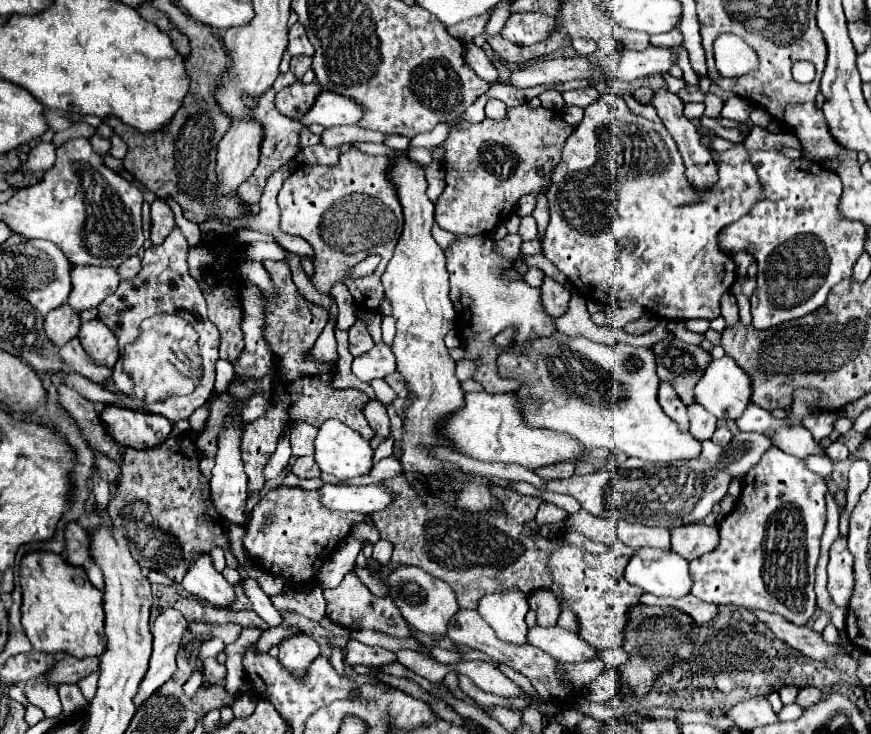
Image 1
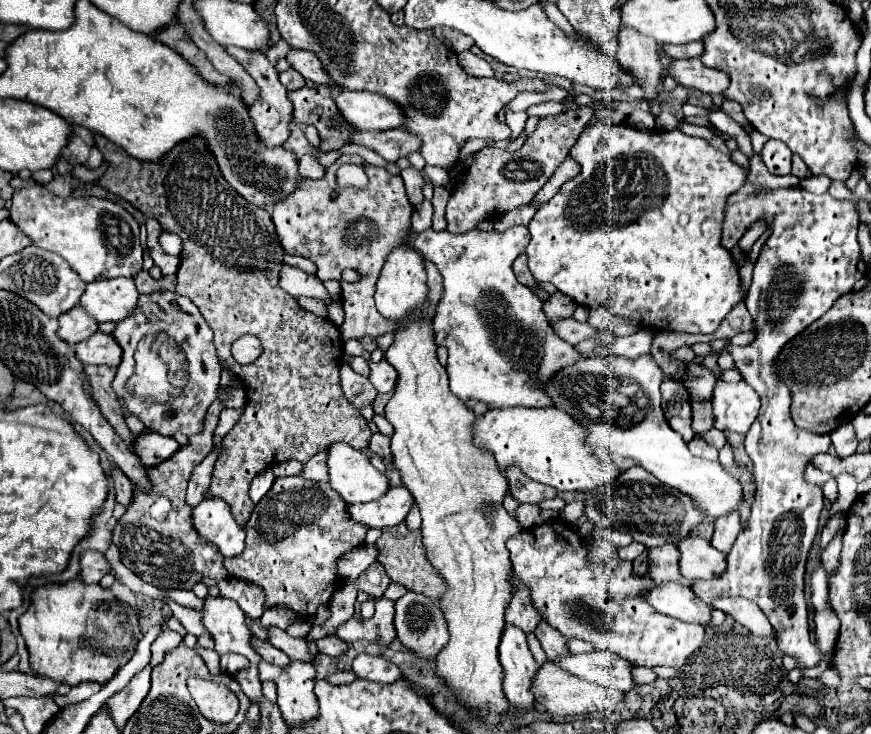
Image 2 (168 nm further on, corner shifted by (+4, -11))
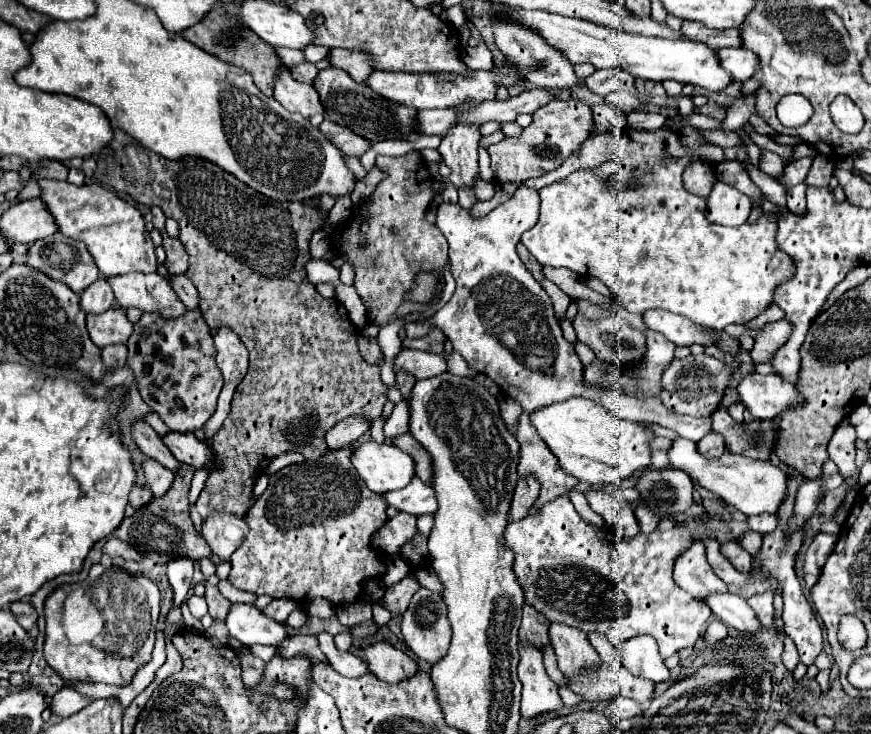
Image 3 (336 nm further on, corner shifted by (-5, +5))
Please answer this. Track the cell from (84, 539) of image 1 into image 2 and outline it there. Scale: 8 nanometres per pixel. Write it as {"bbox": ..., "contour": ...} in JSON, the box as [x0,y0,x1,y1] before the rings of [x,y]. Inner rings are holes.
{"bbox":[80,550,110,584],"contour":[[[86,550],[80,556],[80,580],[84,584],[98,584],[102,580],[104,574],[110,572],[110,564],[104,558],[104,554],[94,552],[94,550]]]}

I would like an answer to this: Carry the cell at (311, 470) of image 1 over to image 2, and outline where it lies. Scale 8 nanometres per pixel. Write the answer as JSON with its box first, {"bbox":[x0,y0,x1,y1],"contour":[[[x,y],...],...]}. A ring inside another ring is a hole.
{"bbox":[300,452,328,482],"contour":[[[320,452],[316,454],[314,458],[310,458],[306,464],[304,464],[304,470],[300,474],[304,480],[310,480],[310,482],[328,482],[328,470],[326,470],[326,452]]]}

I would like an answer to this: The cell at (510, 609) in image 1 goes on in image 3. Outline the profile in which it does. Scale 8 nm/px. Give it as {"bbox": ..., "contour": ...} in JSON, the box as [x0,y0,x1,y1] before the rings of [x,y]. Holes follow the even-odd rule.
{"bbox":[519,644,563,718],"contour":[[[519,644],[519,680],[523,684],[521,716],[535,718],[545,712],[555,712],[563,708],[557,684],[547,676],[543,668],[543,656],[529,644]]]}

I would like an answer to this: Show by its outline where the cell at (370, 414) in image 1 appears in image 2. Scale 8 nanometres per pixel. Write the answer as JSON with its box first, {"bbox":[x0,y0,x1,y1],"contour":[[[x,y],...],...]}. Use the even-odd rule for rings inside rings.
{"bbox":[368,432,392,458],"contour":[[[376,432],[370,436],[370,442],[368,442],[368,450],[374,452],[376,456],[382,456],[382,458],[392,458],[392,452],[390,452],[390,438]]]}

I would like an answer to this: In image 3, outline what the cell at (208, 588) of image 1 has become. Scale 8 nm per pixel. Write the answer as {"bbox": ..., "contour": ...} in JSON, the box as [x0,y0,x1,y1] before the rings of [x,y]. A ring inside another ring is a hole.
{"bbox":[227,604,287,646],"contour":[[[233,604],[227,614],[227,628],[233,638],[245,646],[279,646],[287,638],[283,624],[263,616],[253,604]]]}

